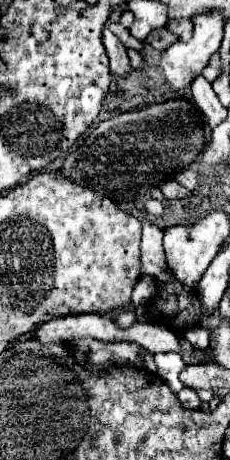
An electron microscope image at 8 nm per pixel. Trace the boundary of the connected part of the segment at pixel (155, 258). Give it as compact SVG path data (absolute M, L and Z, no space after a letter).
M144 223L142 227L142 275L152 275L156 277L160 283L166 283L172 279L172 273L166 271L166 259L164 259L164 249L162 249L162 231L152 225L152 223Z

